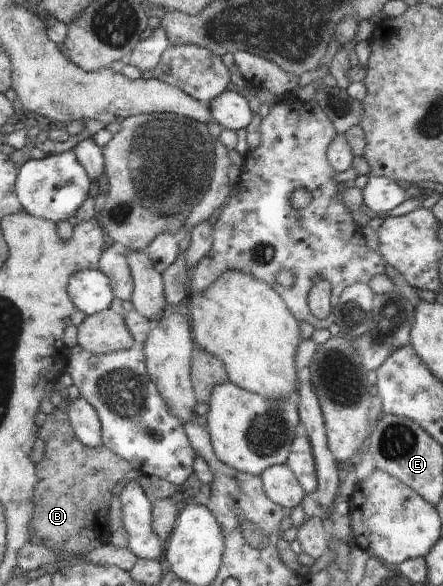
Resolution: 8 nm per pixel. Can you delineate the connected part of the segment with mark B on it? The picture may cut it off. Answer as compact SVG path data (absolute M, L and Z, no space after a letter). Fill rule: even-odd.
M55 408L39 428L39 436L44 441L45 449L43 458L35 464L37 483L34 489L35 507L31 520L30 542L50 545L58 552L68 555L87 555L111 540L109 508L113 495L112 488L124 479L137 479L141 472L102 444L94 448L83 445L74 434L66 410Z

